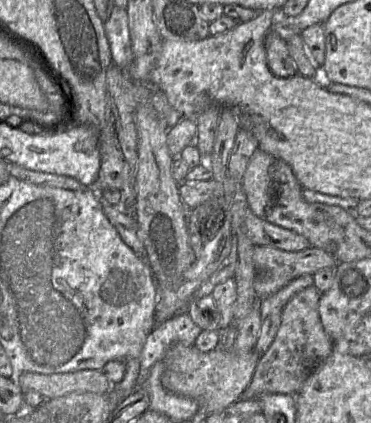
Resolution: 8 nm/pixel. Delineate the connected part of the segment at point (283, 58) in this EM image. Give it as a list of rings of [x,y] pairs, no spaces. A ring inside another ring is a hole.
[[[268,31],[264,40],[264,47],[268,66],[275,76],[291,77],[297,74],[286,41],[275,31]]]

